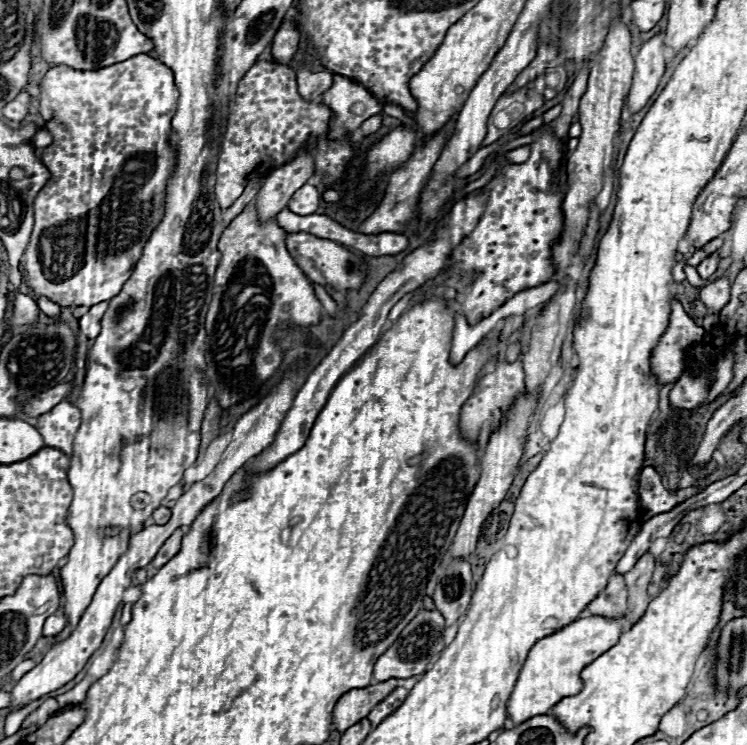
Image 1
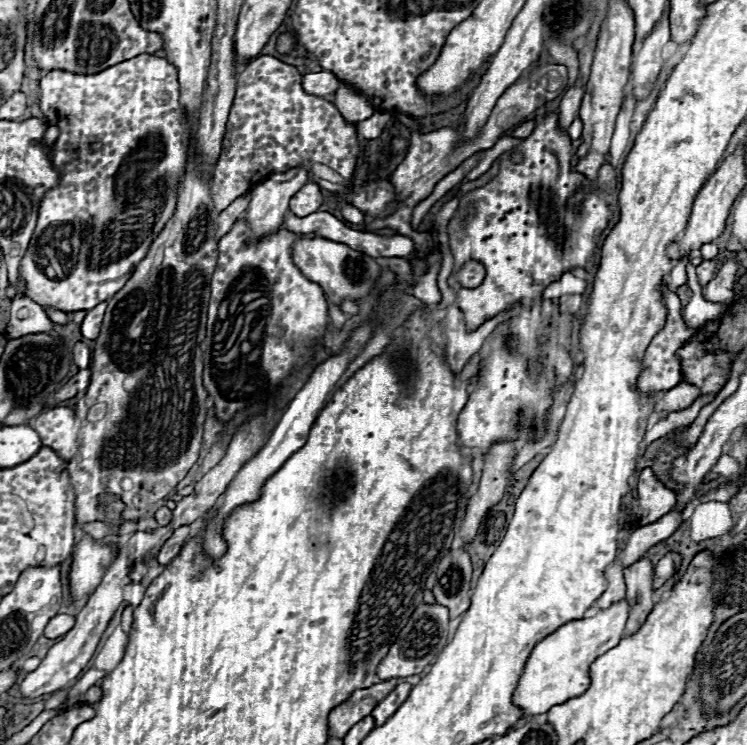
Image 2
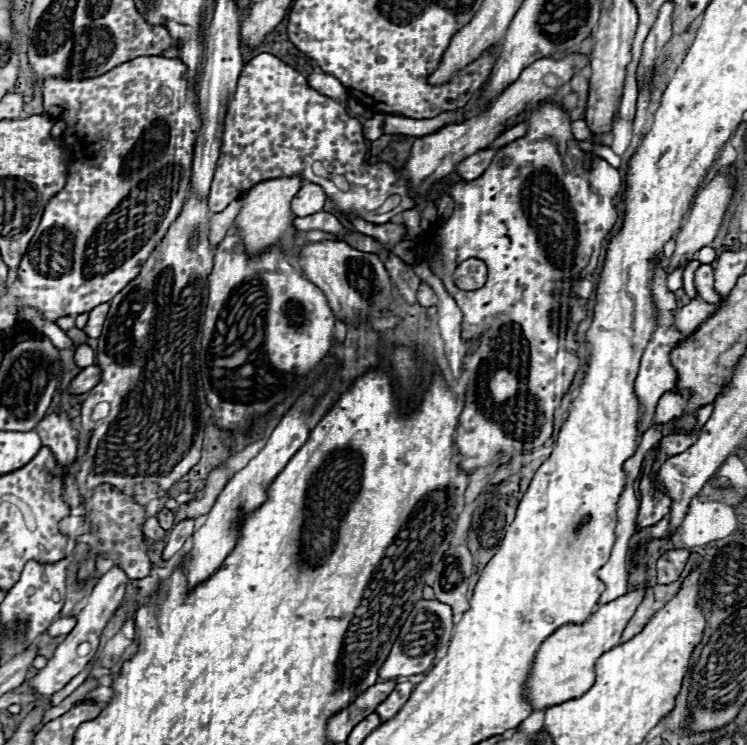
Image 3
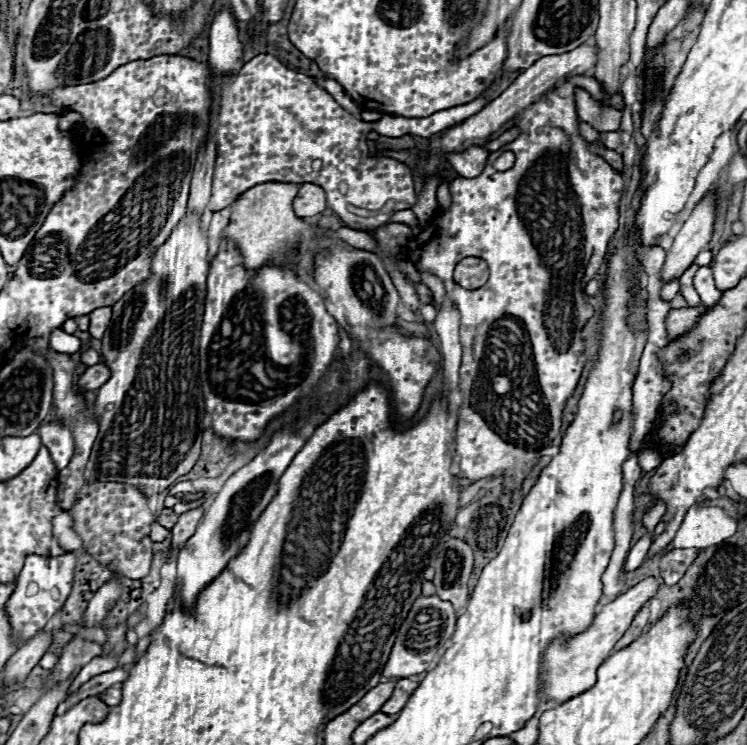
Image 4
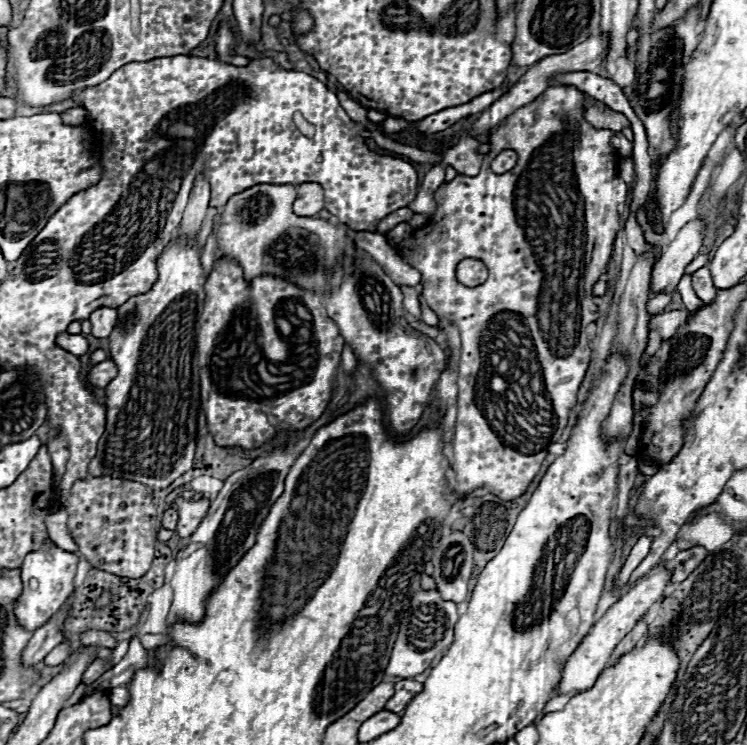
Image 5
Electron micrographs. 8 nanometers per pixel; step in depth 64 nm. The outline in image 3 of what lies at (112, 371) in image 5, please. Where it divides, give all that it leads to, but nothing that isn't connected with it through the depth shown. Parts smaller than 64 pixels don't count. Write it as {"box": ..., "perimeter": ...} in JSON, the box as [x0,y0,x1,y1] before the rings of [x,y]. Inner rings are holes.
{"box":[68,364,102,394],"perimeter":[[[94,364],[94,366],[88,366],[88,368],[84,368],[84,370],[72,380],[68,392],[70,392],[70,394],[90,392],[90,390],[100,382],[100,378],[102,378],[102,370],[100,370],[96,364]]]}

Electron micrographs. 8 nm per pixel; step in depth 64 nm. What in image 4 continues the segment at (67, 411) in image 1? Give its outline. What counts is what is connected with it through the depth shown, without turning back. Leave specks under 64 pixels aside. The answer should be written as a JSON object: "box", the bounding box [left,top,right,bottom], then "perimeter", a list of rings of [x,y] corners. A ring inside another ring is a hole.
{"box":[40,422,74,470],"perimeter":[[[50,422],[40,426],[42,444],[50,450],[50,456],[58,470],[66,468],[72,454],[74,454],[74,440],[68,428],[64,428],[60,422]]]}

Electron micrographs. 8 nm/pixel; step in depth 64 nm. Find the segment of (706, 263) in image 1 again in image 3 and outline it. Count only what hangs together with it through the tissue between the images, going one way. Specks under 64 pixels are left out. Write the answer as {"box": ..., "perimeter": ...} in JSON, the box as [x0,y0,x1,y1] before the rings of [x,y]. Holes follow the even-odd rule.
{"box":[696,264,722,304],"perimeter":[[[702,264],[698,270],[696,270],[696,290],[700,294],[700,298],[708,304],[718,304],[722,298],[720,294],[714,290],[714,268],[710,264]]]}

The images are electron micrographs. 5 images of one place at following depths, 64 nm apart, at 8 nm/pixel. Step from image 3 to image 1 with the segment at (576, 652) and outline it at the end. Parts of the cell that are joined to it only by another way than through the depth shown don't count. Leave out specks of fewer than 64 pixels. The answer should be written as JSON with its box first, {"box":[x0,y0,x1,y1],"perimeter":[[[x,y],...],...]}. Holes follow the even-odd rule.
{"box":[508,616,622,724],"perimeter":[[[590,616],[590,618],[578,618],[568,626],[560,628],[558,632],[538,640],[532,646],[520,670],[520,678],[510,694],[510,708],[508,708],[510,720],[514,724],[522,724],[532,716],[550,712],[550,708],[558,704],[564,696],[574,696],[576,692],[580,692],[580,688],[584,686],[584,682],[580,680],[580,672],[592,660],[596,660],[596,656],[612,648],[612,644],[616,644],[616,640],[620,638],[620,632],[622,632],[622,618]]]}

